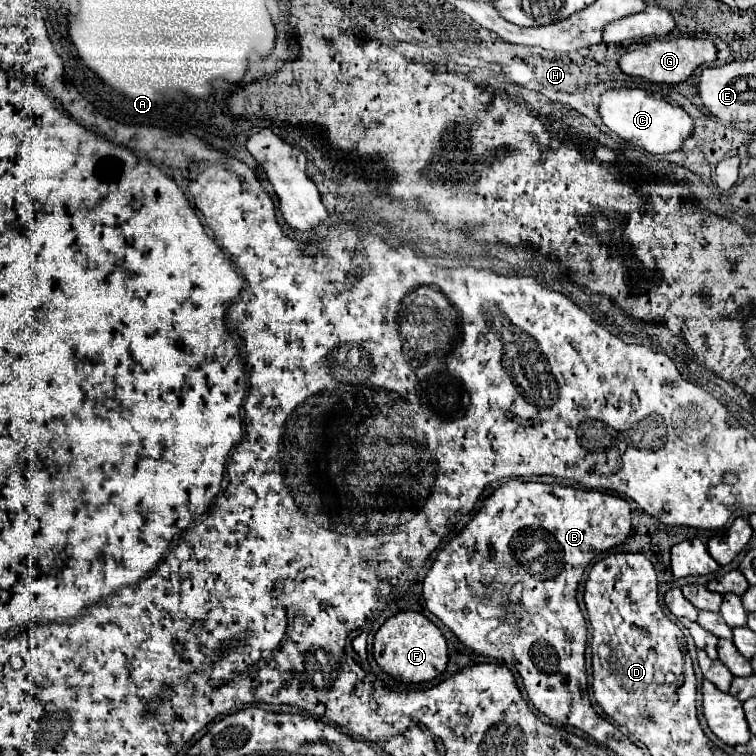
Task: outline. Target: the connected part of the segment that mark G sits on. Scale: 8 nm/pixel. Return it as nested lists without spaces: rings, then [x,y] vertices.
[[[680,37],[670,41],[654,39],[648,43],[638,43],[628,47],[628,51],[620,57],[620,69],[630,77],[640,77],[652,83],[680,83],[686,81],[696,67],[712,63],[714,59],[716,59],[716,47],[712,41],[692,39],[692,37]]]

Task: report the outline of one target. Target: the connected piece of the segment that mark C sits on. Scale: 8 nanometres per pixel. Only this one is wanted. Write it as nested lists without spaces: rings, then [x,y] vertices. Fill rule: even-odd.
[[[641,88],[608,89],[602,95],[600,117],[610,131],[620,135],[628,143],[646,149],[652,155],[678,151],[694,131],[694,121],[682,107],[664,99],[654,99],[652,93]]]

